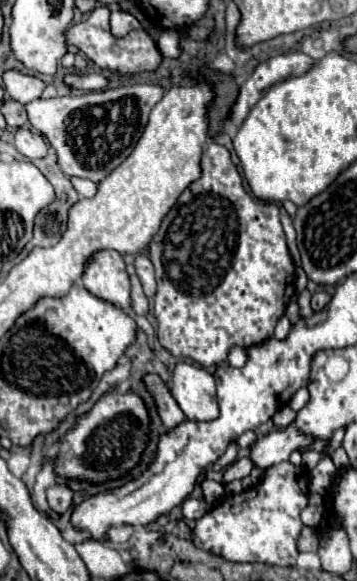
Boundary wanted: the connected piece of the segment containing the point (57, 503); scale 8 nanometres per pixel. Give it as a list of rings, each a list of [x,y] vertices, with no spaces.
[[[55,485],[55,487],[47,489],[47,501],[55,513],[63,515],[73,505],[73,493],[67,485]]]

